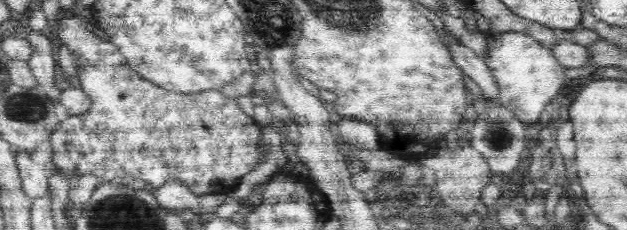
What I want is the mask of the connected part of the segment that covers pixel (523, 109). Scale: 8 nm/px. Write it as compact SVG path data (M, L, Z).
M503 32L499 34L486 33L488 51L484 57L491 74L495 77L496 86L499 87L500 104L525 124L538 121L538 118L545 110L545 105L555 101L560 88L566 81L564 66L555 59L552 49L545 48L540 42L532 39L522 32Z

